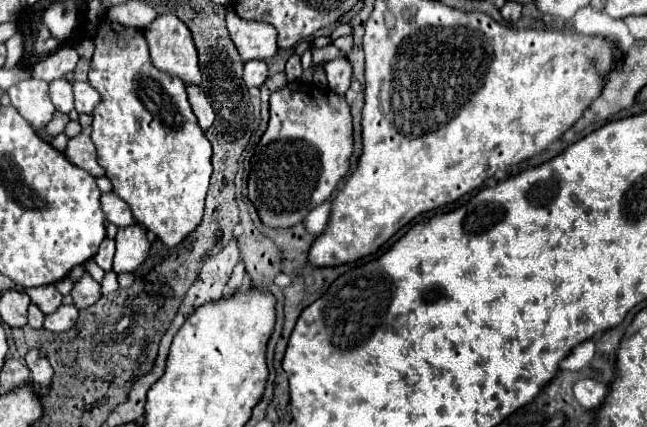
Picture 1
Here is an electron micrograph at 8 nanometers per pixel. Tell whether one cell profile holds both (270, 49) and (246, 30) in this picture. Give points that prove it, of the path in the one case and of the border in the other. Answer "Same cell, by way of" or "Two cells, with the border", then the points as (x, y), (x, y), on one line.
Same cell, by way of (259, 37)

